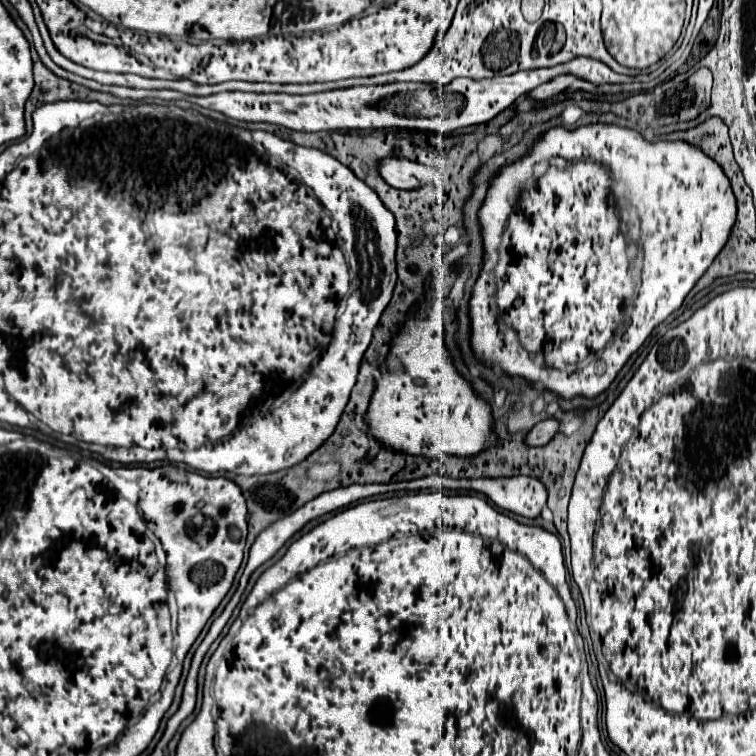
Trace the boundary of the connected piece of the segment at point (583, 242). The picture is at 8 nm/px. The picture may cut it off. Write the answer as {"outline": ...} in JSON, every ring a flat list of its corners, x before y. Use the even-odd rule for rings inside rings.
{"outline":[[589,123,589,125,577,127,575,131,569,131,563,125,557,125,557,127,551,127,549,131,545,131,539,139,535,139,533,145,529,147,527,155,519,157,515,163,503,165,489,179,489,189,487,189,487,195,478,212,478,217,480,218,480,225,483,226,484,263,469,301,469,317,473,321,473,325,471,325,471,349,473,349,475,357,487,367,501,367,501,371,505,375,525,379,529,385,541,383,545,389,557,393,563,399,573,399,573,397,595,399,613,383,617,373,623,369,623,365,629,361,629,357,645,343,645,339,653,333,653,329,683,305,689,291,705,275,705,271,717,259,721,249,727,245,729,233,733,231,733,225,737,221,737,199,735,199,735,193,731,189,729,179,725,177,723,167,717,165,715,159,705,155,701,151,701,147,695,147,687,141,677,139,677,141,653,143,653,141,645,141,643,135,637,133,635,129,627,129,627,127,623,129,621,125,615,125,615,123],[533,165,535,165,534,177],[619,221,623,221,620,231],[697,231,705,231,701,241,697,237,693,237,693,235,697,235],[631,270,641,271,638,292],[495,319,503,319,503,323,507,327,504,335,499,333],[597,359,601,359,605,363,605,373,597,371]]}

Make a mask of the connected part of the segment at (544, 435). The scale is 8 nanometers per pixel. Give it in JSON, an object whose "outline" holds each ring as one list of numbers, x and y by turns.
{"outline":[[545,419,545,421,537,423,537,425,525,435,525,445,529,445,529,447,547,445,557,431,559,431,559,423,557,423,555,419]]}

